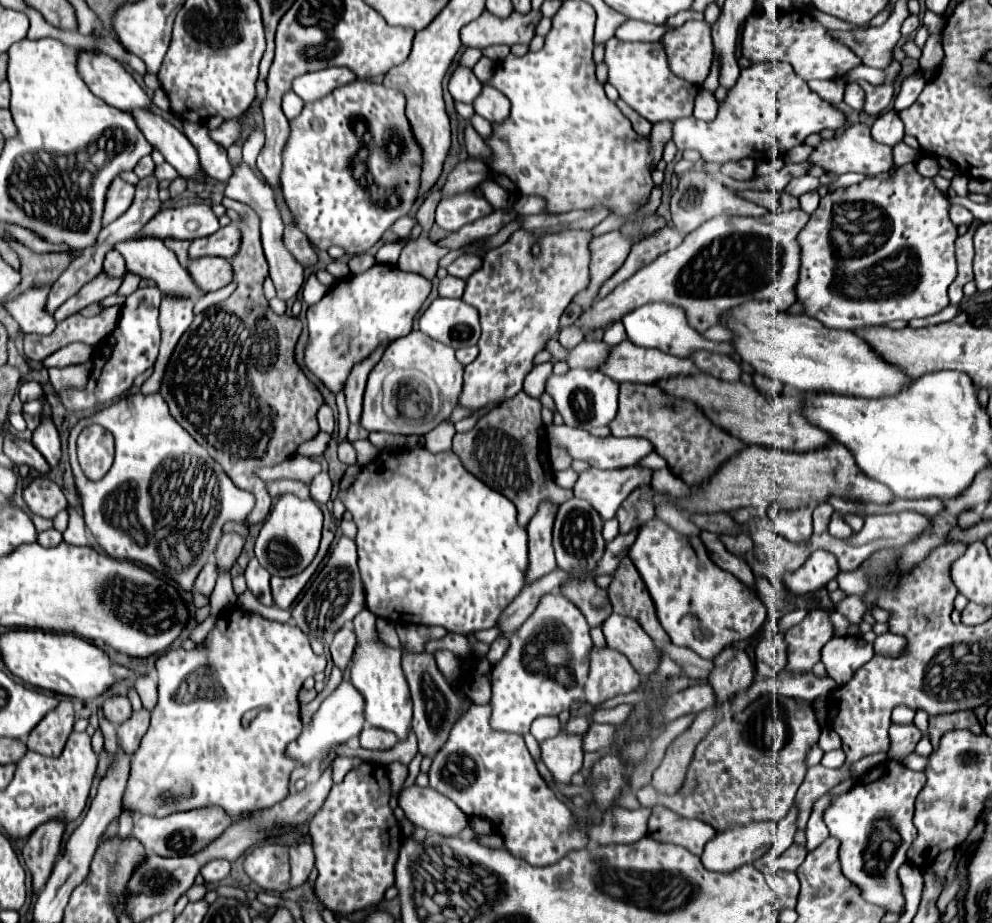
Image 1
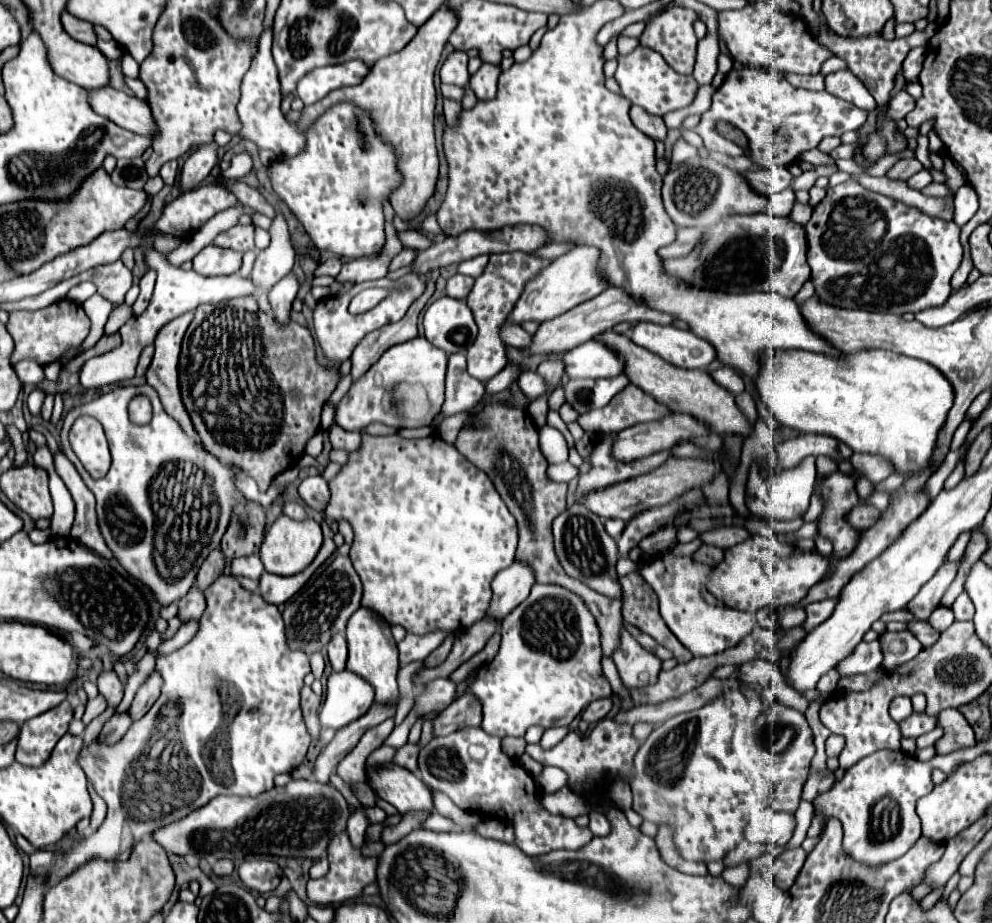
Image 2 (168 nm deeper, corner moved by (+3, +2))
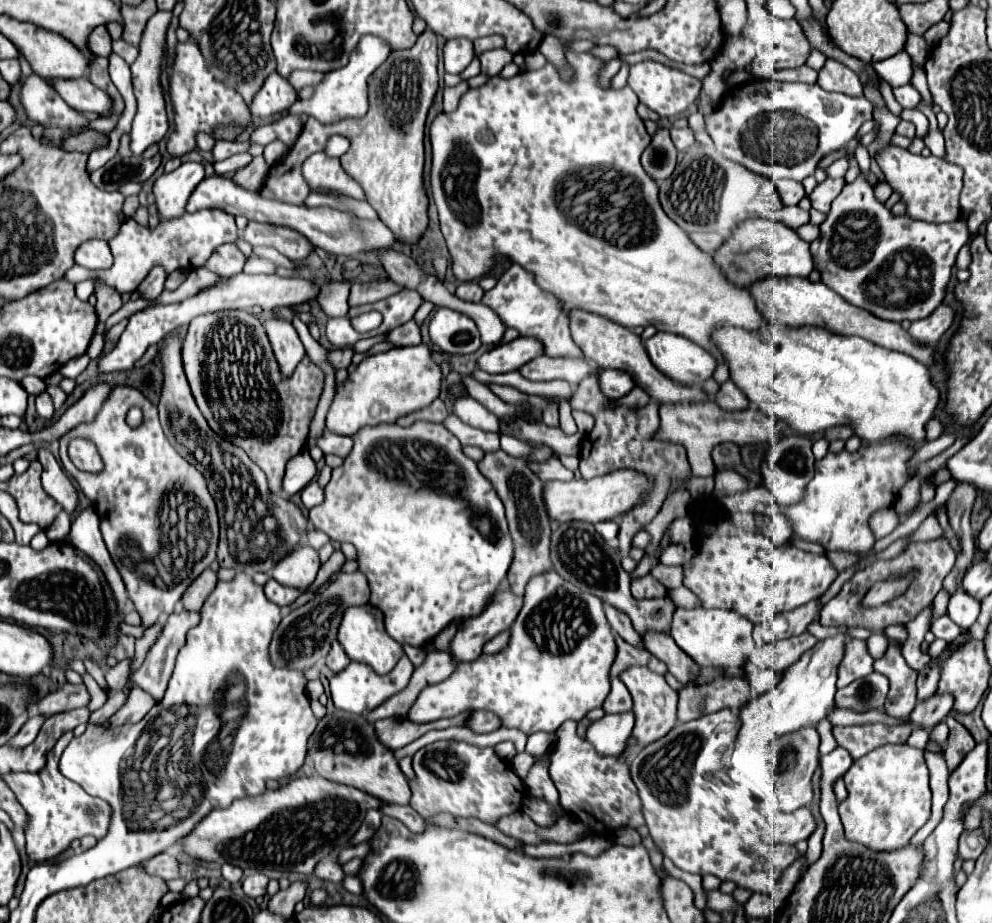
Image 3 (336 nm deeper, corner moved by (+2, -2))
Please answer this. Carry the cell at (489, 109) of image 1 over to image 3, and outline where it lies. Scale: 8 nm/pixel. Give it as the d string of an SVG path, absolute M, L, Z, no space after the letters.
M497 48L497 50L489 50L489 52L483 52L483 56L479 56L481 60L481 74L493 78L497 76L505 64L509 64L513 58L511 52L505 52L505 48Z

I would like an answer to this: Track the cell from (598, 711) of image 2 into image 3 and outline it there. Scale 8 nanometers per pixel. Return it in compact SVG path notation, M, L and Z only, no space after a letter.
M619 678L611 680L611 692L603 702L605 714L625 712L625 710L631 710L631 706L633 706L633 702L631 702L631 696L629 696L629 690L625 688L625 684L621 684Z

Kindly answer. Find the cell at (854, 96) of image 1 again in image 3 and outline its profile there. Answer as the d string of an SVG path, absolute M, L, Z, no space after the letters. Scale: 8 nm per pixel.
M827 60L825 68L819 72L817 84L827 92L843 92L847 96L863 96L863 86L855 72L845 68L835 60Z

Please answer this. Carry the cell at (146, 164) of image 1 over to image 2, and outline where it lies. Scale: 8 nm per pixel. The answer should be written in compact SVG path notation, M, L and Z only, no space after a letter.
M128 158L128 160L118 160L114 172L110 174L112 182L118 186L126 188L142 188L144 182L148 180L144 160L142 158Z

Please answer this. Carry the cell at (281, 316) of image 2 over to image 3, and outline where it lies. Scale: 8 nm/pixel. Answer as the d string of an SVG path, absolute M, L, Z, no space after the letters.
M271 316L265 322L265 330L267 330L267 336L271 340L273 352L277 356L281 374L289 376L289 372L293 372L293 368L305 356L305 348L303 348L301 340L299 340L297 330L283 316Z

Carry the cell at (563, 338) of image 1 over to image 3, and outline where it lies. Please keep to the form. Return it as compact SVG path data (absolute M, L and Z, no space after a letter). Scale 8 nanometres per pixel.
M551 400L543 410L541 410L541 420L549 426L559 426L559 414L557 414L557 402Z

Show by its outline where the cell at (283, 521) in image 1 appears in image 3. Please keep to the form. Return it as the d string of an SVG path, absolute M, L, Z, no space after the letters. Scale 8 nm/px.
M299 544L275 564L271 576L283 586L303 590L315 580L319 566L321 562L317 550L313 550L309 544Z

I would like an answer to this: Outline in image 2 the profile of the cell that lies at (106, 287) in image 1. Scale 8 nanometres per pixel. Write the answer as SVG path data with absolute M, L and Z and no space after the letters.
M80 282L80 284L76 284L76 286L68 292L68 300L76 302L76 304L82 304L82 302L86 302L94 292L96 292L96 290L94 290L94 284L90 284L90 282Z

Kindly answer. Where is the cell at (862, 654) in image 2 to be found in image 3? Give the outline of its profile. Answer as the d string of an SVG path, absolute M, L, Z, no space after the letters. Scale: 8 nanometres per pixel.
M891 640L883 658L875 660L875 672L881 672L889 678L890 689L885 703L885 712L891 718L907 720L913 706L917 704L917 672L907 666L901 654L901 640Z

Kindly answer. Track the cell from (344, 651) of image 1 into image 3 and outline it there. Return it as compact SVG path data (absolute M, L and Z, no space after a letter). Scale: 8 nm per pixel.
M335 642L335 644L331 646L329 654L327 654L327 666L329 666L333 672L341 672L349 662L351 662L351 660L347 658L343 646L341 646L339 642Z

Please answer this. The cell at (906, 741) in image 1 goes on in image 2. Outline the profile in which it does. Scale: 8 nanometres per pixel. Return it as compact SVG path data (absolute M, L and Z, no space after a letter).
M912 712L912 716L908 716L904 722L900 722L902 736L912 736L912 738L918 738L934 728L936 728L936 716L928 716L924 712L922 714Z

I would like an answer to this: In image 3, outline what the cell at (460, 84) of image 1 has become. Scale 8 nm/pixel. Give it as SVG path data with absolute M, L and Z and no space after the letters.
M449 40L443 48L445 72L449 74L461 74L473 58L473 44L469 44L469 40Z

